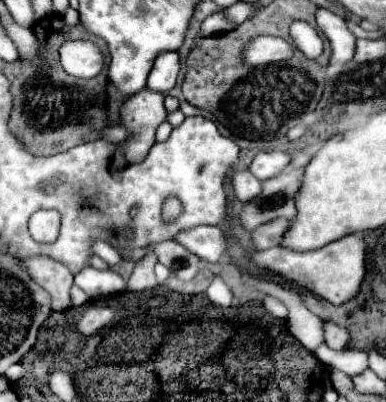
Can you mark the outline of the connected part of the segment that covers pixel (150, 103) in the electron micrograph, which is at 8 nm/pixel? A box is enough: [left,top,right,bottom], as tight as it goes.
[119,89,167,163]

